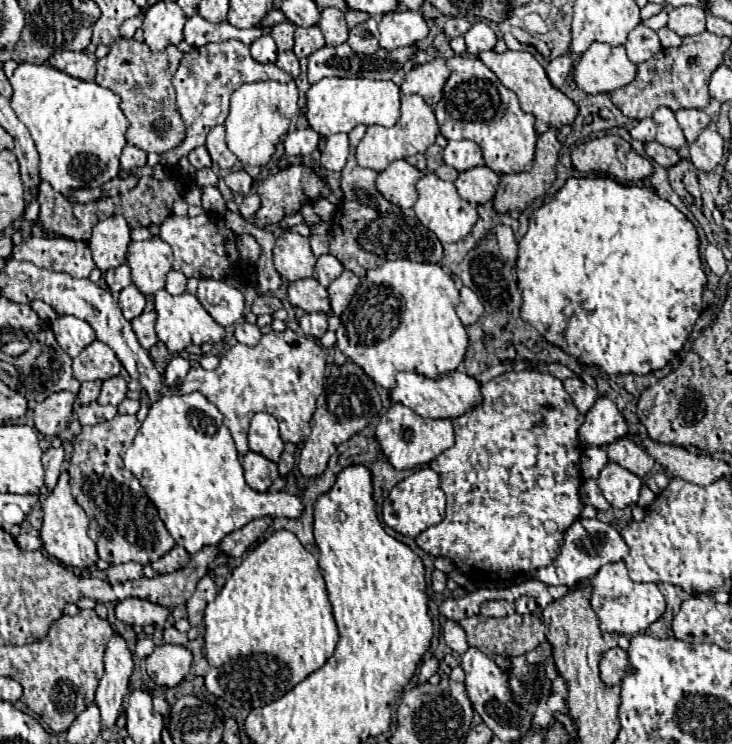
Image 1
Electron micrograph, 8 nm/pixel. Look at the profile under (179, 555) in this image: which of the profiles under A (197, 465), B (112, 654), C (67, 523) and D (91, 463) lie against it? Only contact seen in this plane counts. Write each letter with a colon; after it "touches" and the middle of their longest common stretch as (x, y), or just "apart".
A: touches (184, 549)
B: apart
C: apart
D: touches (163, 554)

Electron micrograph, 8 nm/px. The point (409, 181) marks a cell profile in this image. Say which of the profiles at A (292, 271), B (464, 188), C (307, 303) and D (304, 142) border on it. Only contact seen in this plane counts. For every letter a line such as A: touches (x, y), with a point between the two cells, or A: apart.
A: apart
B: apart
C: apart
D: apart

